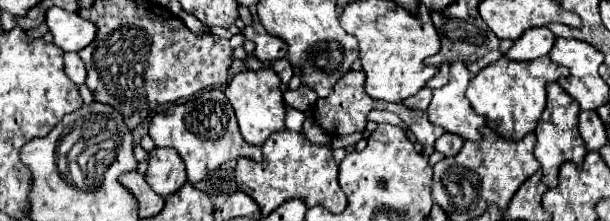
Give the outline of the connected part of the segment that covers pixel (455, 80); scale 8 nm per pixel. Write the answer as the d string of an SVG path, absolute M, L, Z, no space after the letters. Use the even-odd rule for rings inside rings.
M462 62L450 66L450 82L444 88L434 90L434 98L428 106L428 118L432 124L442 126L446 132L460 136L462 140L482 140L480 128L486 118L476 114L464 92L470 82L470 72Z

